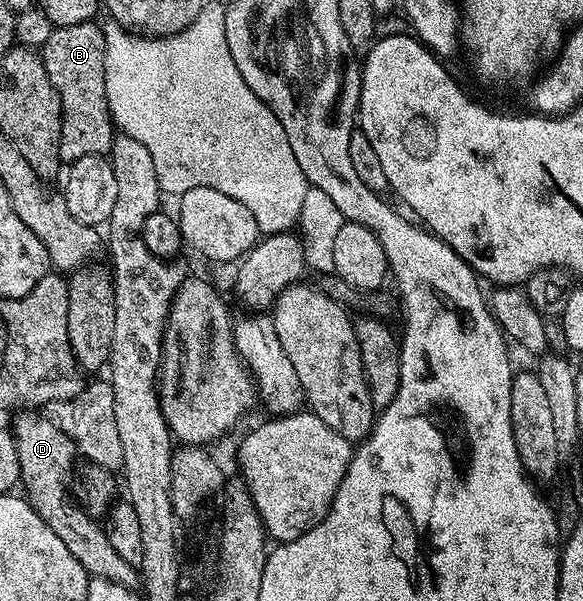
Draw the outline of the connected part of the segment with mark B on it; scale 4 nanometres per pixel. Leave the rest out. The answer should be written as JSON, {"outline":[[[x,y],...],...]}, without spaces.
{"outline":[[[92,21],[53,28],[42,50],[46,75],[60,96],[62,131],[60,132],[61,162],[71,163],[83,157],[99,157],[112,147],[114,126],[106,99],[104,74],[104,31]]]}

